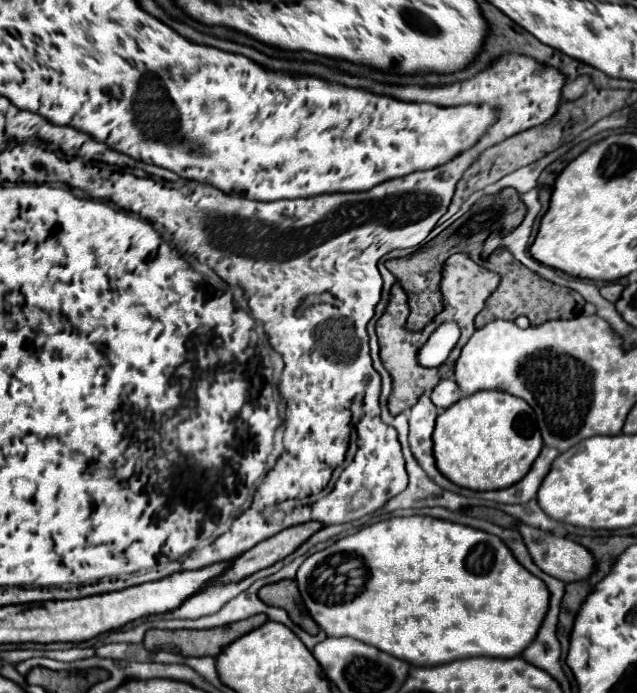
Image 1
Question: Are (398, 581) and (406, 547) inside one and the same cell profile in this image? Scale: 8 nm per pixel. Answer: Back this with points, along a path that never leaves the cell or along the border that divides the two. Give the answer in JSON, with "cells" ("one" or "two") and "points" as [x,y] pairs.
{"cells":"one","points":[[398,563]]}

